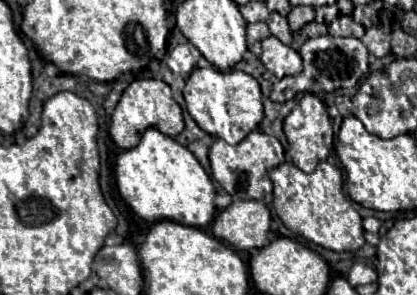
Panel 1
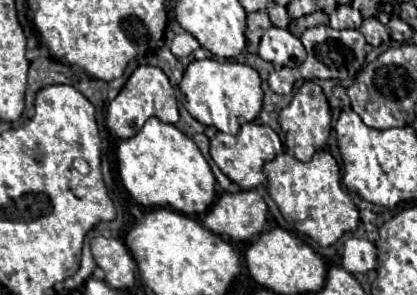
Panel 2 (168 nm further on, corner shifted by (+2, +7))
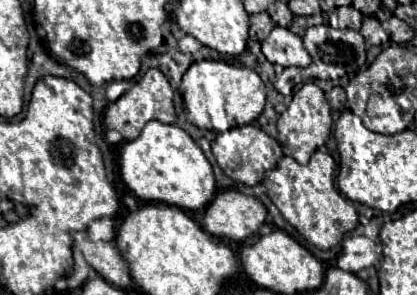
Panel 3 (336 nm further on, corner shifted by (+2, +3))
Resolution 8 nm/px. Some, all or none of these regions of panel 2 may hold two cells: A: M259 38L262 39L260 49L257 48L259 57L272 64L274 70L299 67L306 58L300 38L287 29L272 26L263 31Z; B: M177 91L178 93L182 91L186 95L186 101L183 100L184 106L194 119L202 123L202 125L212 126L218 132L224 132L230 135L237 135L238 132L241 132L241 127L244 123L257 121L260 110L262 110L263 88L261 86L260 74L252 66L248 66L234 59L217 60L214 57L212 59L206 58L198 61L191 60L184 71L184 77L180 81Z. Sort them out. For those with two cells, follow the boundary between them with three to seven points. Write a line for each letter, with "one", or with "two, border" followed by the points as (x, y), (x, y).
A: one
B: one

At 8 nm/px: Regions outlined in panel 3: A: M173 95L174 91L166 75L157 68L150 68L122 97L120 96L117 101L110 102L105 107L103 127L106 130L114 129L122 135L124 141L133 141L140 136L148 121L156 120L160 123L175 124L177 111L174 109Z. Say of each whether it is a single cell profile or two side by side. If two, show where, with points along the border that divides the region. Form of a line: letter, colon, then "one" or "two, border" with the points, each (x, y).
A: one

